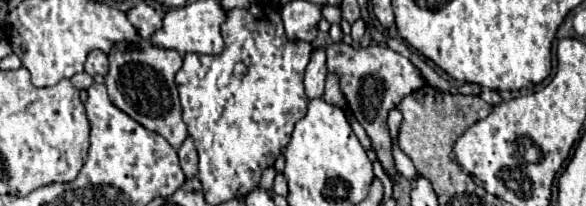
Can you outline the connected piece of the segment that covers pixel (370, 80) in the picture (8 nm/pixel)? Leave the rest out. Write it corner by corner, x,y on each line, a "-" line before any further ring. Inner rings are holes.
332,43
326,49
328,55
328,71
340,75
340,87
344,97
348,99
348,105
354,113
354,117
360,121
360,125
366,129
378,159
382,161
382,167
386,175
394,175
394,159
390,151
390,135
388,135
388,111
398,107
398,103
420,89
424,85
424,77
416,65
410,63
410,59
402,57
400,53
392,51
390,47
382,45
370,45
366,49
354,49
346,43

